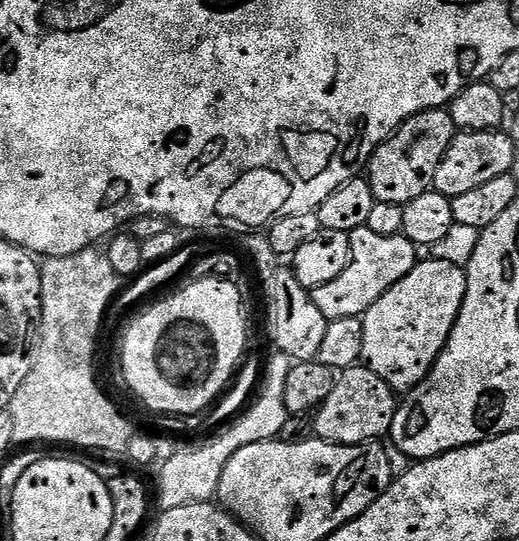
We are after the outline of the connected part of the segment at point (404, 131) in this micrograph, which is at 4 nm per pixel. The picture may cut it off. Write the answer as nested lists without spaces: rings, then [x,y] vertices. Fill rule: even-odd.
[[[447,108],[427,109],[425,113],[414,115],[404,122],[387,141],[384,141],[372,153],[366,166],[366,176],[374,199],[382,203],[394,203],[404,206],[410,199],[429,192],[434,183],[434,171],[442,163],[442,155],[450,147],[458,130]]]

